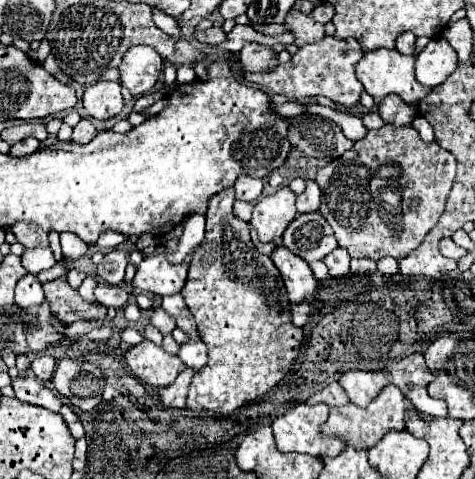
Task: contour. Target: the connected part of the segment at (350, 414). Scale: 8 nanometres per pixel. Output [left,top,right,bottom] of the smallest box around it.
[322,386,410,450]

